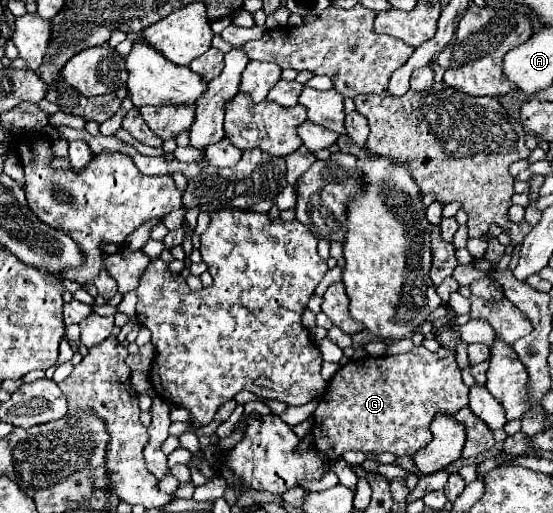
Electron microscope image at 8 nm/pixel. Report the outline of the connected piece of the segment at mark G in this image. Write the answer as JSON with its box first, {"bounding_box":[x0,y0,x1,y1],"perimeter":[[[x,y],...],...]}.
{"bounding_box":[313,346,469,462],"perimeter":[[[417,346],[411,352],[397,356],[381,356],[381,358],[359,358],[351,360],[347,366],[341,366],[337,374],[327,384],[327,390],[317,404],[315,424],[313,424],[313,440],[315,448],[325,454],[331,462],[337,460],[345,450],[361,450],[361,452],[393,452],[397,456],[413,456],[417,450],[431,442],[429,424],[437,412],[453,414],[459,408],[467,406],[469,388],[463,384],[461,368],[457,366],[455,350],[439,348],[439,352],[429,352],[425,346]]]}

